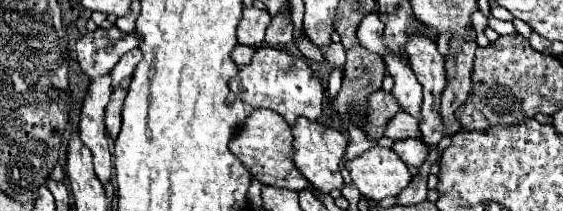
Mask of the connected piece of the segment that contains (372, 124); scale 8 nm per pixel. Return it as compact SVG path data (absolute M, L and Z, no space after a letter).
M373 91L369 95L369 115L367 115L367 125L361 125L361 129L365 131L365 135L369 139L379 139L383 137L383 129L385 123L393 117L393 113L401 111L397 101L393 99L391 93L385 91Z

